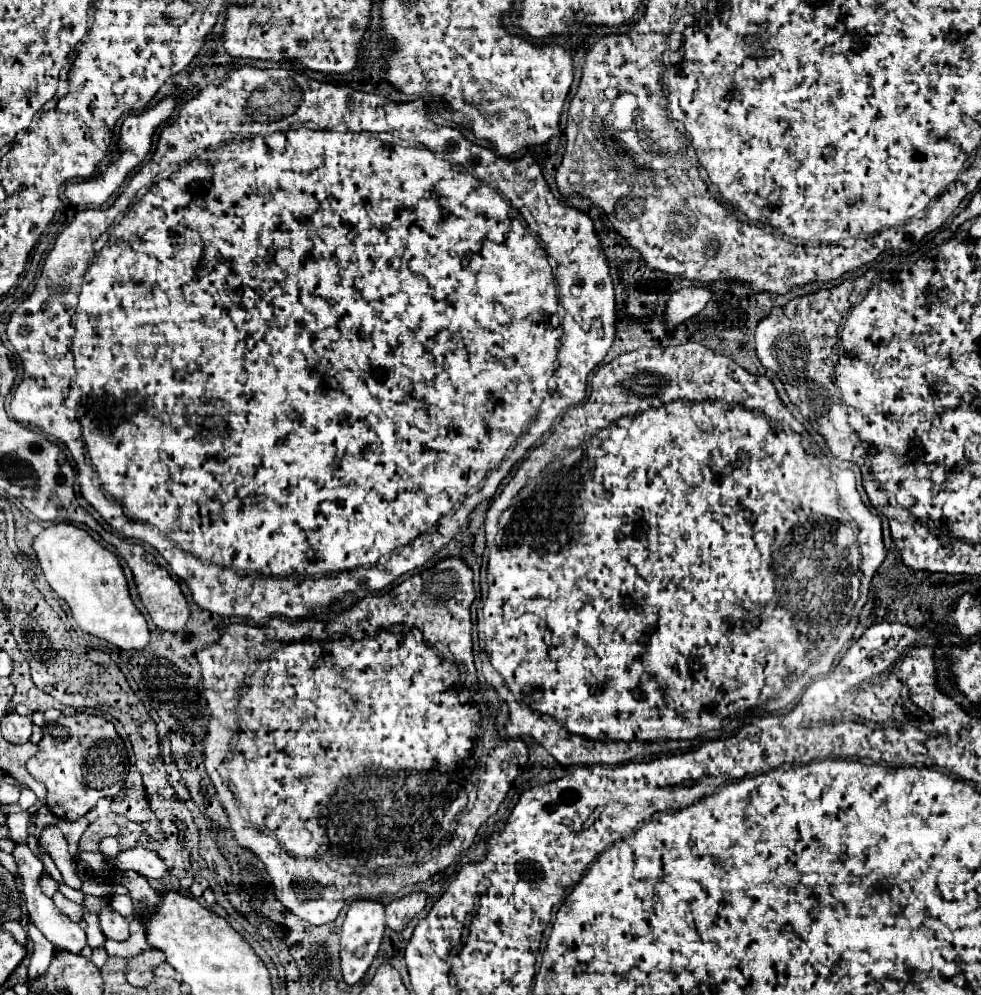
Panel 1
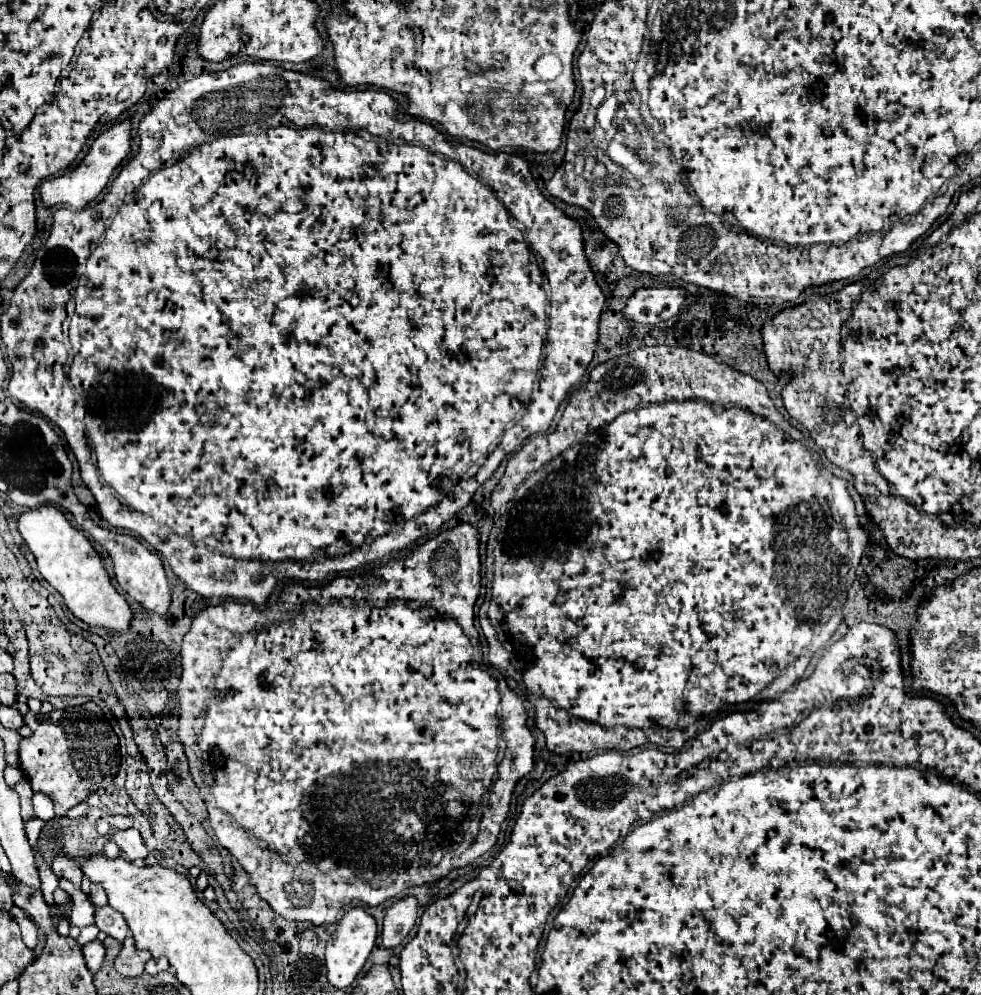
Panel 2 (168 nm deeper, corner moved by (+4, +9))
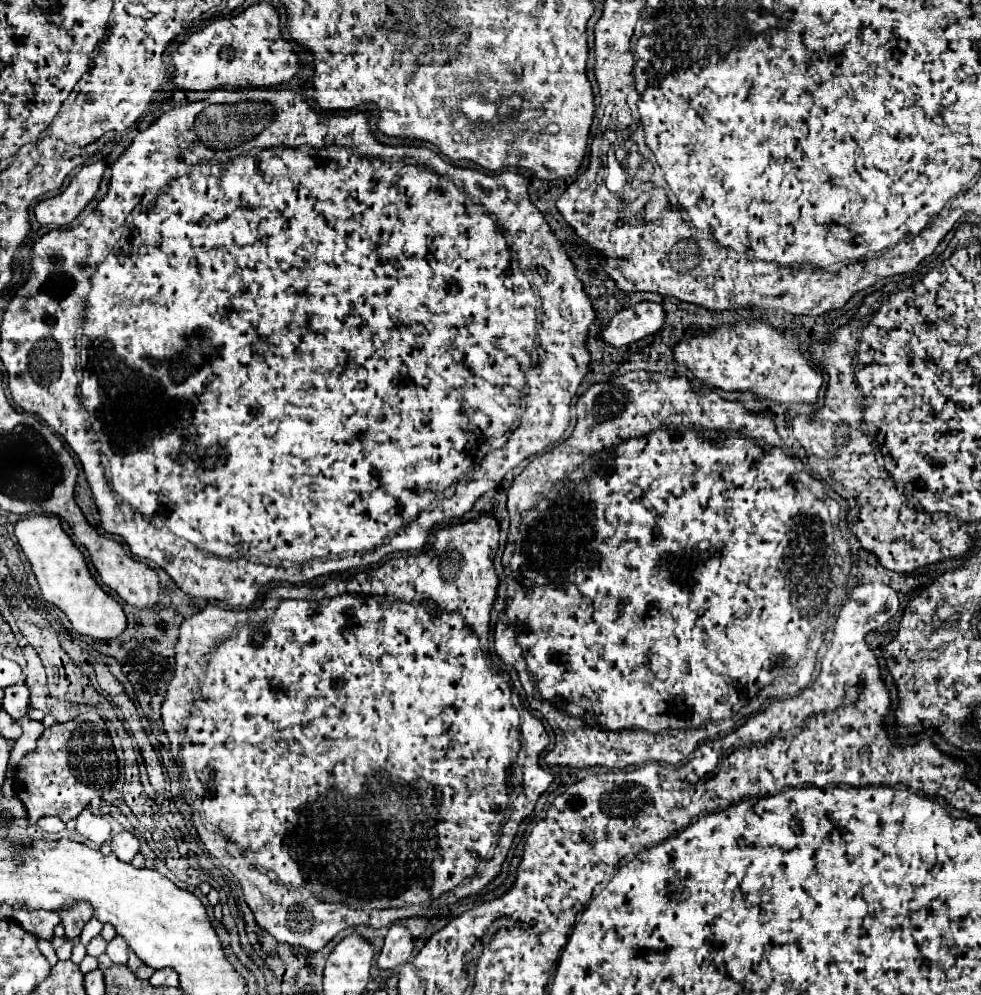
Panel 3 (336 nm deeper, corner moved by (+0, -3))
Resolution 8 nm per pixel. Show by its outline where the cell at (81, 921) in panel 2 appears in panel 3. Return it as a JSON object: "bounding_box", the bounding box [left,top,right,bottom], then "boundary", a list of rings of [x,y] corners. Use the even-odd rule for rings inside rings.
{"bounding_box":[86,935,107,957],"boundary":[[[101,935],[96,936],[86,946],[87,953],[92,956],[98,957],[100,954],[105,953],[107,942]]]}

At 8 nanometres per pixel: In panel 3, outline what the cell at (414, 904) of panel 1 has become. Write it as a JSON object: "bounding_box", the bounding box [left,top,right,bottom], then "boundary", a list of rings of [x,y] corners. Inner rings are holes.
{"bounding_box":[376,924,412,970],"boundary":[[[392,924],[386,934],[382,952],[376,960],[378,968],[382,970],[396,968],[396,966],[406,964],[410,958],[412,958],[412,936],[408,928],[404,928],[402,924]]]}

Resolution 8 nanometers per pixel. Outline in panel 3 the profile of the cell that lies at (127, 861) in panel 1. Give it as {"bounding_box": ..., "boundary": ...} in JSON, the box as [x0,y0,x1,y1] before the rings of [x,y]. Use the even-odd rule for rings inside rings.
{"bounding_box":[110,832,140,862],"boundary":[[[130,832],[116,834],[110,844],[112,844],[112,852],[124,862],[130,862],[134,858],[134,854],[140,850],[140,842]]]}

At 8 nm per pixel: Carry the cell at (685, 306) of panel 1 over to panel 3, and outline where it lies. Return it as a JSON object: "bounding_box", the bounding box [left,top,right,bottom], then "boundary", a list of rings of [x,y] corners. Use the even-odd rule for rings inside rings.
{"bounding_box":[600,302,666,348],"boundary":[[[642,302],[614,314],[610,324],[600,330],[600,338],[614,348],[628,346],[644,336],[656,334],[664,324],[664,318],[666,312],[660,304]]]}

